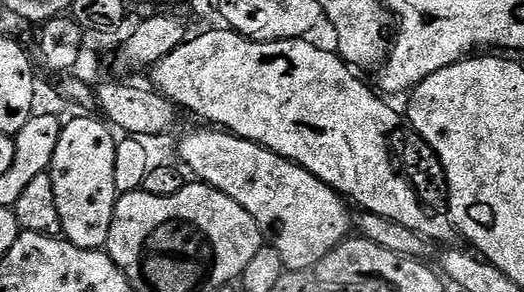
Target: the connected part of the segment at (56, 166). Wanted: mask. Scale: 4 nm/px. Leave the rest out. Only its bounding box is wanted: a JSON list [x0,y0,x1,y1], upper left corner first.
[48,115,120,250]

